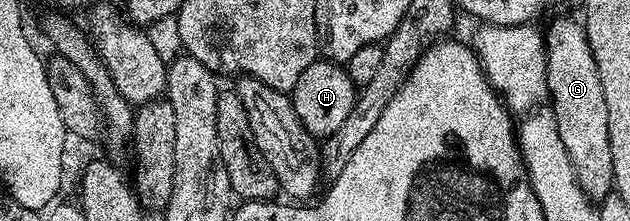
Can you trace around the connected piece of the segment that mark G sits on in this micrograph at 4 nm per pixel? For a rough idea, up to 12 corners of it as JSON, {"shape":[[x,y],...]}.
{"shape":[[582,22],[545,31],[555,131],[581,189],[612,194],[601,73]]}

